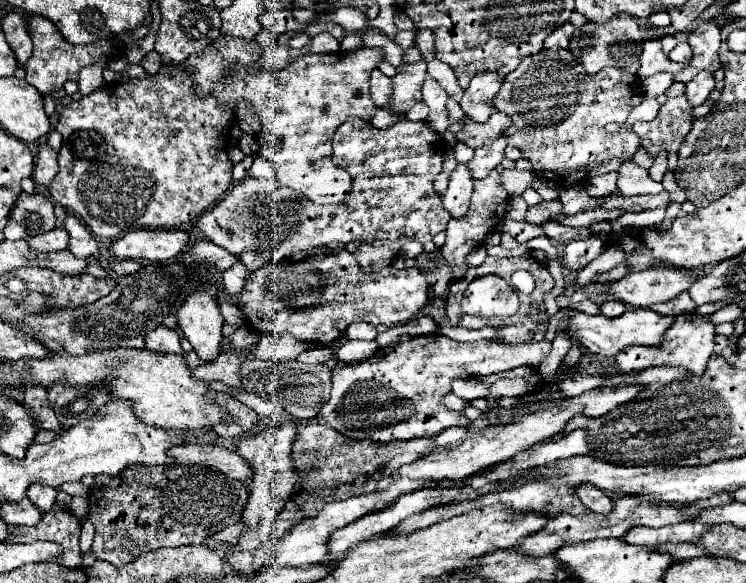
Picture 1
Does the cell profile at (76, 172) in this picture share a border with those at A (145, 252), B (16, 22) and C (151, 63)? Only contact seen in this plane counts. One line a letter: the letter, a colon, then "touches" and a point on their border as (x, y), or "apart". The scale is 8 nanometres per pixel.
A: touches (147, 228)
B: apart
C: touches (156, 72)

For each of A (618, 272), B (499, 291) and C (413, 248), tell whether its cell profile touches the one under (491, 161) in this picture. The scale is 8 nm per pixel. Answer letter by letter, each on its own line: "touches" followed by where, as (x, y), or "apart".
A: apart
B: apart
C: apart

